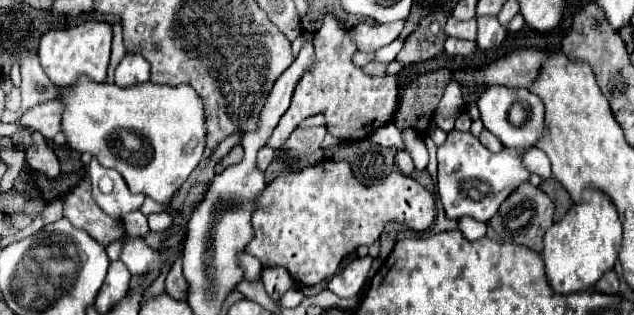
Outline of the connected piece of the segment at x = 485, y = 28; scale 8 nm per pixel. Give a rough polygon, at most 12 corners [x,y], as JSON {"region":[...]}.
{"region":[[496,17],[478,19],[478,49],[498,47],[506,29]]}

